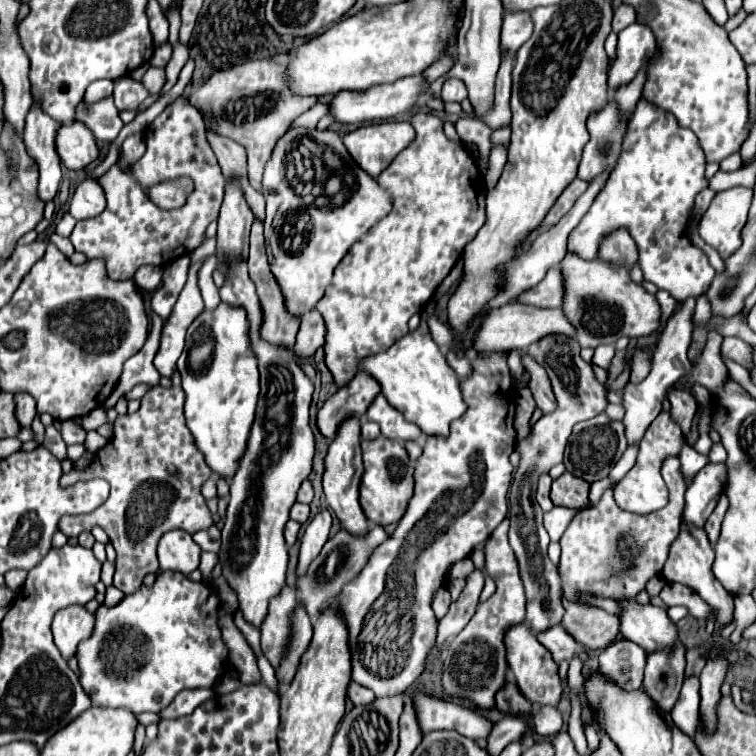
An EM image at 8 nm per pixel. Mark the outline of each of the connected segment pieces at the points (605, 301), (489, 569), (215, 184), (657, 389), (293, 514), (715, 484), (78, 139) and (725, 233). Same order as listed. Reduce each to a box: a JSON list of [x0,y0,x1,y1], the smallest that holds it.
[[560,254,662,348],[442,520,524,708],[70,96,226,280],[624,298,698,444],[290,502,310,524],[682,464,726,526],[56,120,98,170],[700,188,752,258]]

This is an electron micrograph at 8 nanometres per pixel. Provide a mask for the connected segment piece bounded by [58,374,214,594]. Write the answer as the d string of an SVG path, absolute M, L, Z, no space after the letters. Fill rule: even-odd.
M178 374L172 376L172 388L150 388L142 396L138 412L116 418L114 438L96 454L92 466L86 472L72 470L60 478L62 488L76 484L82 478L102 478L110 484L110 496L100 508L88 514L64 516L58 522L58 530L66 536L78 536L92 526L104 528L116 548L114 586L124 594L136 592L146 574L158 572L156 546L166 532L180 528L196 534L198 530L214 526L212 512L206 508L206 500L200 494L202 484L212 472L198 452L192 432L186 428L184 400ZM136 490L138 500L132 496Z

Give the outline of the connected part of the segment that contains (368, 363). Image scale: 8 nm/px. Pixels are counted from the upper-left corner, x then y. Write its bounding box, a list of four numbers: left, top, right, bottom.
[360,302,466,438]

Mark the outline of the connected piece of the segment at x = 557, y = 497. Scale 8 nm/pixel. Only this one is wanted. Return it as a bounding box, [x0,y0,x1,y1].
[550,472,590,508]

